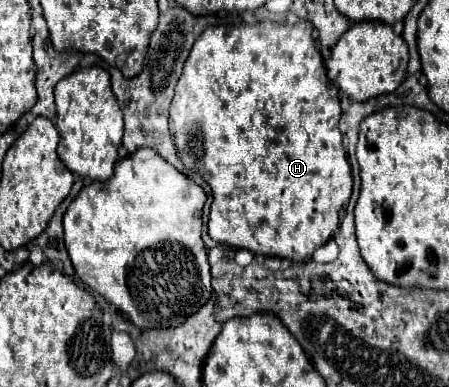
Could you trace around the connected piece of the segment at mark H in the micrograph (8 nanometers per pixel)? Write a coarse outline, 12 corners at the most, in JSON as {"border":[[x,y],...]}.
{"border":[[216,25],[170,103],[208,235],[310,259],[352,193],[312,25]]}

